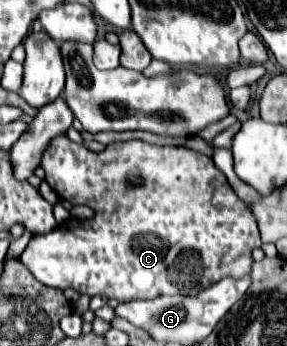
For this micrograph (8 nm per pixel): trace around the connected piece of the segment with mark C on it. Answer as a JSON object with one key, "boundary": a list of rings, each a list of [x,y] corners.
{"boundary":[[[57,136],[43,152],[41,168],[45,170],[45,182],[59,198],[85,204],[95,212],[89,220],[67,220],[53,232],[29,240],[19,260],[45,286],[75,288],[87,296],[101,294],[129,302],[163,294],[197,294],[225,276],[247,276],[251,272],[251,252],[261,246],[257,220],[227,184],[225,174],[205,154],[195,150],[121,152],[121,142],[109,144],[103,152],[91,152],[67,136]]]}

